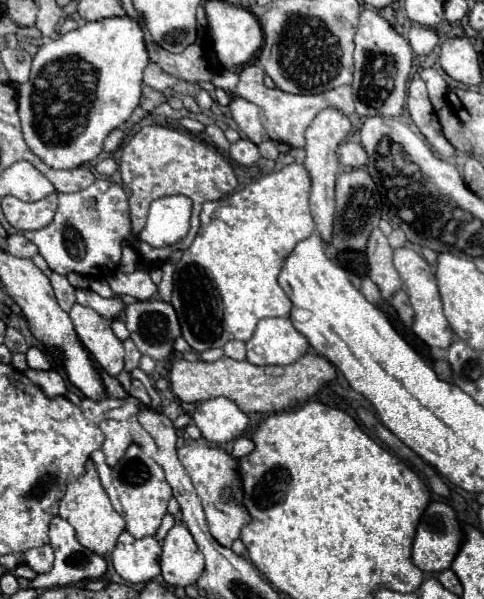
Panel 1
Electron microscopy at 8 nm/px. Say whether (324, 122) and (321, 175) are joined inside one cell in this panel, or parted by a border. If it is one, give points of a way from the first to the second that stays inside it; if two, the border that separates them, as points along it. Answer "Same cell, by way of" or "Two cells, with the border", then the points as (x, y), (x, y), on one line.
Same cell, by way of (317, 149)

